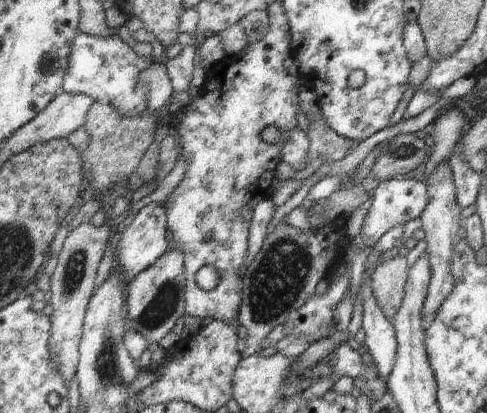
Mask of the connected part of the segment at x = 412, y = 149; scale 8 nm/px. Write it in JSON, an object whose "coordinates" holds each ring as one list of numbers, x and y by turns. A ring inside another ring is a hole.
{"coordinates":[[402,133,393,138,393,140,389,140,388,145,380,151,380,155,375,159,371,173,379,180,396,178,396,174,411,174,413,170,422,164,425,156,429,154,429,150,431,150,431,145,428,140,420,139,415,133]]}

